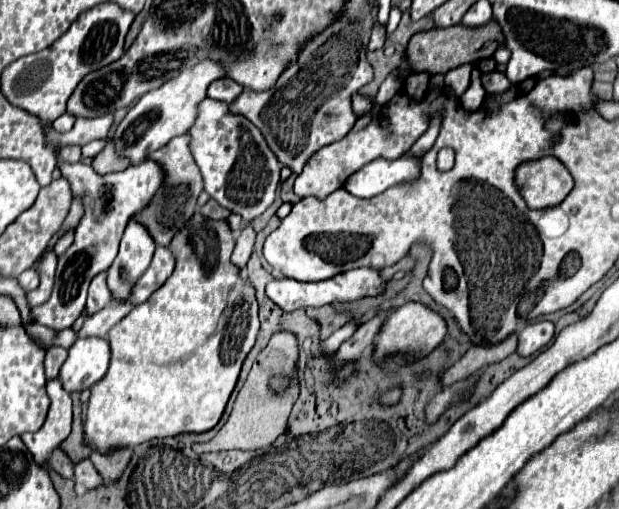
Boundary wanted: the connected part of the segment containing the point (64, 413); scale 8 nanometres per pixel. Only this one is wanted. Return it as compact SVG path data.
M48 381L48 397L52 401L48 417L42 425L40 431L36 433L24 433L22 441L36 459L38 465L46 465L52 451L60 447L60 443L70 435L70 425L72 425L72 399L70 395L62 389L60 381Z

